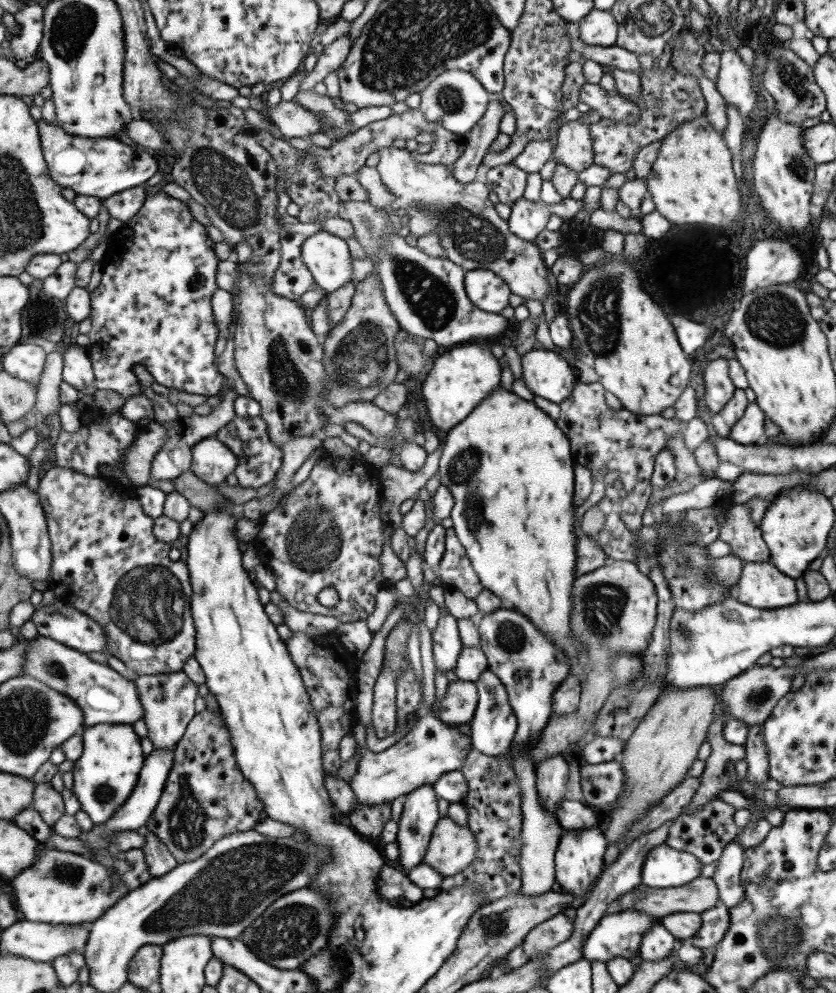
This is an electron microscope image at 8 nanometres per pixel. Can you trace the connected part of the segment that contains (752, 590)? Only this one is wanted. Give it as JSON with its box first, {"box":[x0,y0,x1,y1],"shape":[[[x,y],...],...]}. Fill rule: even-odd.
{"box":[733,562,797,609],"shape":[[[743,562],[733,597],[742,604],[774,609],[797,601],[794,579],[779,572],[769,562]]]}

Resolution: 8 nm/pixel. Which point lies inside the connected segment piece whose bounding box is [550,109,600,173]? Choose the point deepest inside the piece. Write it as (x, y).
(573, 148)

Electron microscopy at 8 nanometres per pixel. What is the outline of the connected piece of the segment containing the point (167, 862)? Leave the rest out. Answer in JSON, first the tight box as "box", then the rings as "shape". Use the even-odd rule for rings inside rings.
{"box":[138,826,178,877],"shape":[[[144,826],[139,828],[138,832],[142,833],[143,838],[145,838],[145,843],[140,849],[144,854],[145,864],[147,864],[150,877],[161,877],[178,865],[173,855],[167,850],[167,847],[159,841],[158,836],[144,829]]]}

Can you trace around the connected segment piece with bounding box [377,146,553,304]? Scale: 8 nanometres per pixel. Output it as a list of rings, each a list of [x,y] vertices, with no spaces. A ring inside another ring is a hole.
[[[389,146],[379,148],[377,153],[379,155],[377,169],[381,182],[391,190],[399,206],[399,212],[409,216],[404,226],[408,234],[419,238],[429,232],[435,232],[439,238],[439,246],[445,252],[446,260],[460,266],[464,271],[475,269],[491,271],[505,281],[511,293],[523,300],[535,299],[543,304],[543,297],[551,293],[553,288],[551,288],[552,278],[542,261],[541,251],[534,242],[520,239],[509,231],[507,221],[501,219],[493,209],[494,204],[489,201],[489,190],[485,183],[475,180],[459,183],[446,165],[419,163],[406,149]]]

